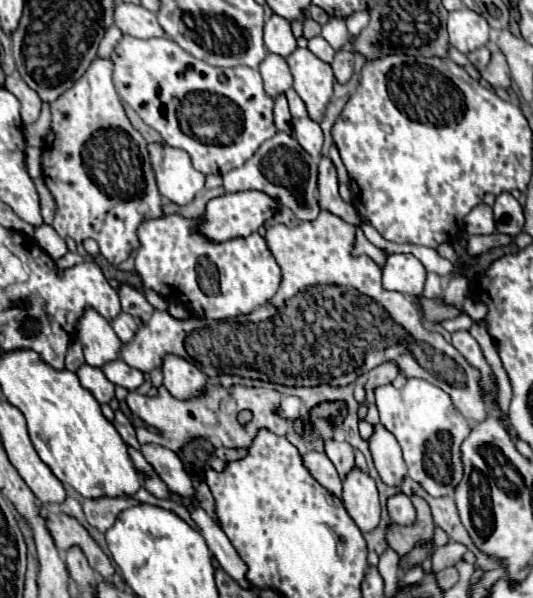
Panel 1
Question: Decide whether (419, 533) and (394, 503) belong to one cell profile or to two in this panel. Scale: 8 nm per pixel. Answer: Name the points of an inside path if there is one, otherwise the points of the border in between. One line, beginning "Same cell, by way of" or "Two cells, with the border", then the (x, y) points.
Two cells, with the border (393, 526), (407, 527), (415, 523), (416, 508), (414, 507), (413, 499)

